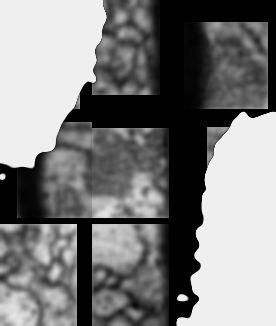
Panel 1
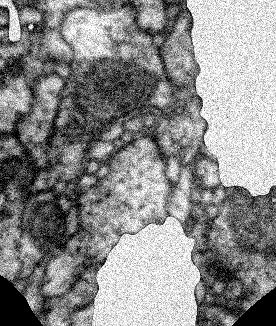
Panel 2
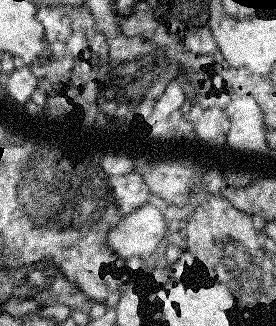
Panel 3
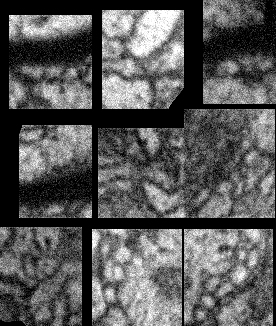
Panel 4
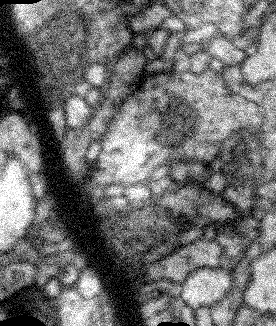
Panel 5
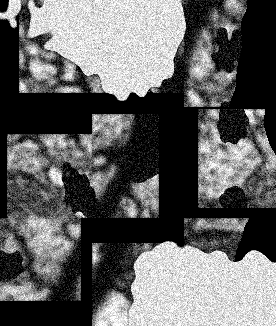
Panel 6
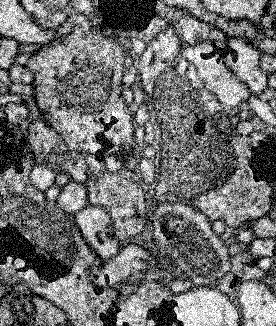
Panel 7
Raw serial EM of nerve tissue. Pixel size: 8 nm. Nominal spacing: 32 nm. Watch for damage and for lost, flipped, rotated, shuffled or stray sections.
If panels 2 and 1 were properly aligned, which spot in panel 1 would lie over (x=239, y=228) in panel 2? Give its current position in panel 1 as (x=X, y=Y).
(x=100, y=133)

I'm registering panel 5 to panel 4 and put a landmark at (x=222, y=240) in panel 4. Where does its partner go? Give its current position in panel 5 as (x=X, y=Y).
(x=109, y=168)

